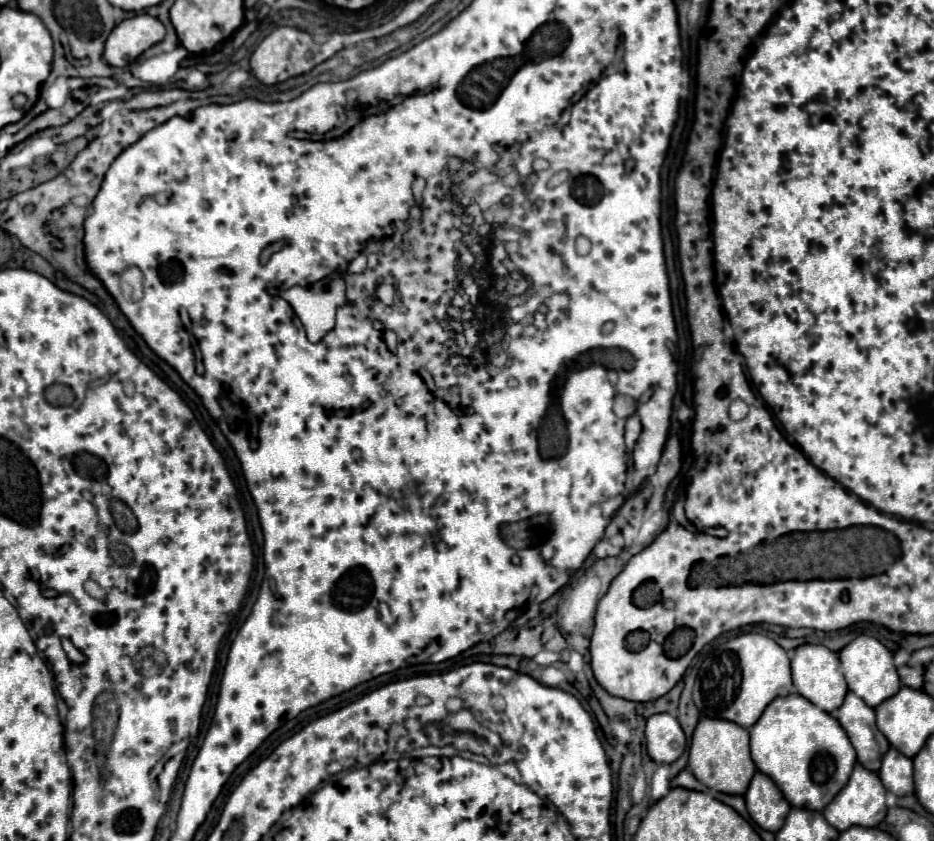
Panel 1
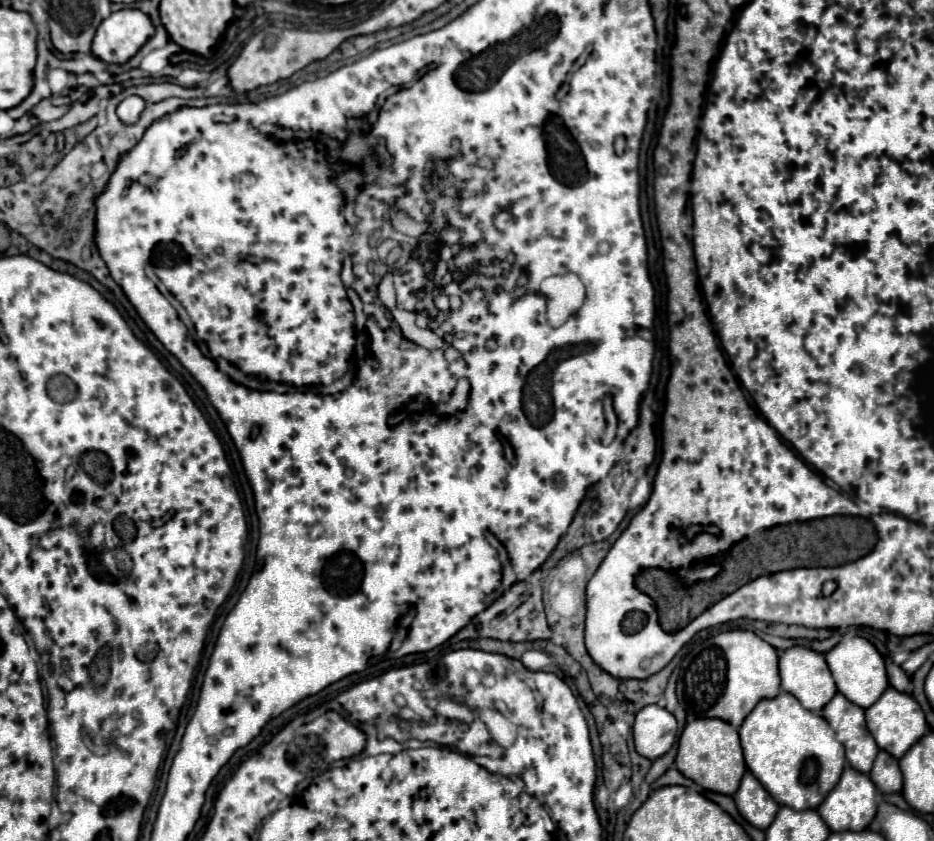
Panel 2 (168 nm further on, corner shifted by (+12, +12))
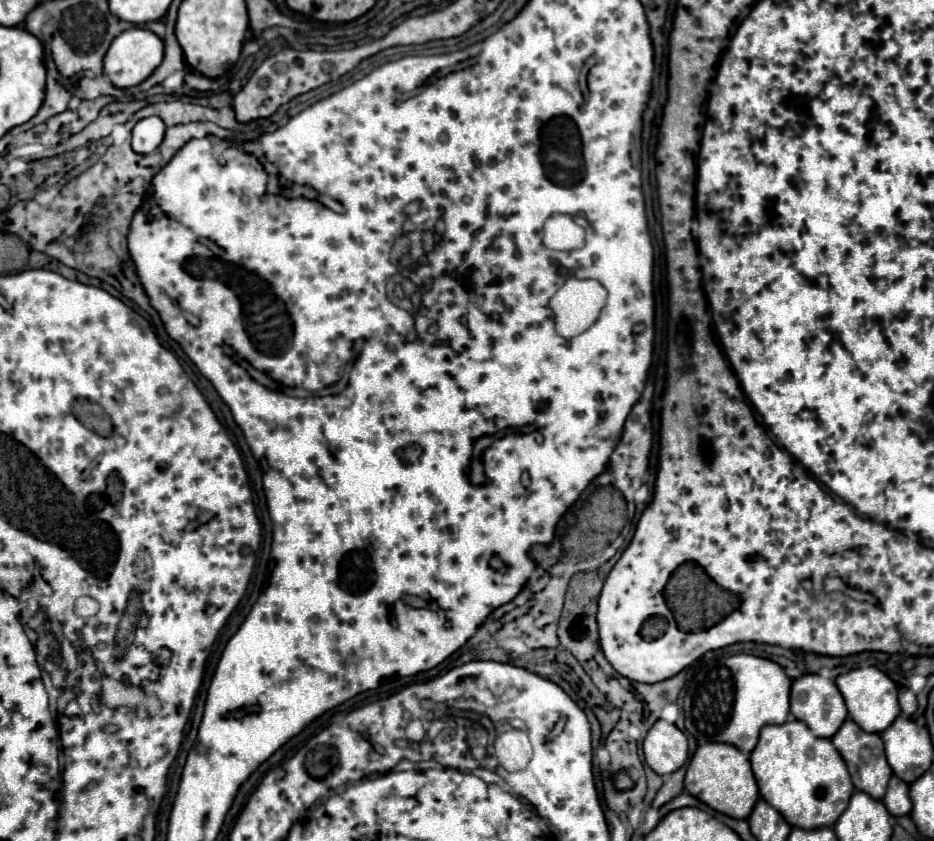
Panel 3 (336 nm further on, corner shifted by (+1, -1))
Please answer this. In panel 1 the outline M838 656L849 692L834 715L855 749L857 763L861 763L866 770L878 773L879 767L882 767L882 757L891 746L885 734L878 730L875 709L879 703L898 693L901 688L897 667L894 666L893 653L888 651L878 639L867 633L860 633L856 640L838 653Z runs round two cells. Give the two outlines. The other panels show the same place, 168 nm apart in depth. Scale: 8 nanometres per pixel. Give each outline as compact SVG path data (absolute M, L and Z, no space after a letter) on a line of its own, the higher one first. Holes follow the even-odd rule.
M860 633L856 640L838 653L838 656L849 691L862 698L870 708L876 709L879 703L900 690L901 682L897 667L894 666L893 653L888 651L878 639L867 633Z
M849 691L834 715L855 749L857 763L861 763L866 770L878 773L882 757L891 746L885 734L878 730L875 709Z

